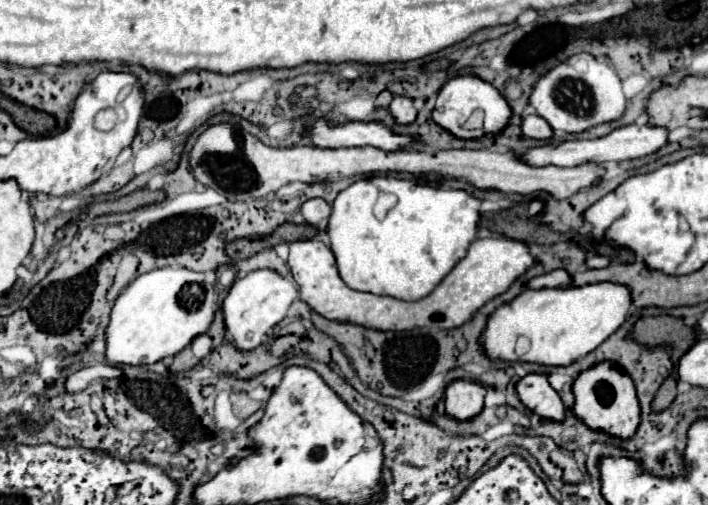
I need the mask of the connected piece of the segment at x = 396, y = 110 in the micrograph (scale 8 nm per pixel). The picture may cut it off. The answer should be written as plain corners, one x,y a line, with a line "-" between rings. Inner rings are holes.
396,96
390,102
388,110
396,118
396,122
400,122
400,124
410,124
410,122
416,120
416,108
412,106
412,100
406,98
406,96

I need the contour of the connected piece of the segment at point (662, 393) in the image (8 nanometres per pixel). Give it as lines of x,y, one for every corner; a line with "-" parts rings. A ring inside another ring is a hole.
672,372
672,376
660,386
660,390
658,390
658,394
656,394
654,402
652,402
652,408
654,408
656,412
666,410
666,408
672,404
672,400
676,398
676,378
674,378
674,374
676,374
676,372

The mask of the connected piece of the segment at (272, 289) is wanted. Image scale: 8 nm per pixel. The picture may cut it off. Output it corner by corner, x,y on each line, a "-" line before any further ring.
270,268
254,270
248,276
244,276
242,280
238,278
232,284
232,288
222,304
226,330
230,332
236,348
240,348
240,350
258,348
264,342
268,330
286,316
286,312
296,296
298,296
296,284

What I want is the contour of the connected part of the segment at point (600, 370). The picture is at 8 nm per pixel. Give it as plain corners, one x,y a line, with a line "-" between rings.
612,362
596,364
596,366
584,370
576,378
572,392
574,392
572,410
590,428
604,430
618,438
630,438
638,430
640,404
636,398
636,388
632,384
632,378
626,372
622,372
620,368
616,368

